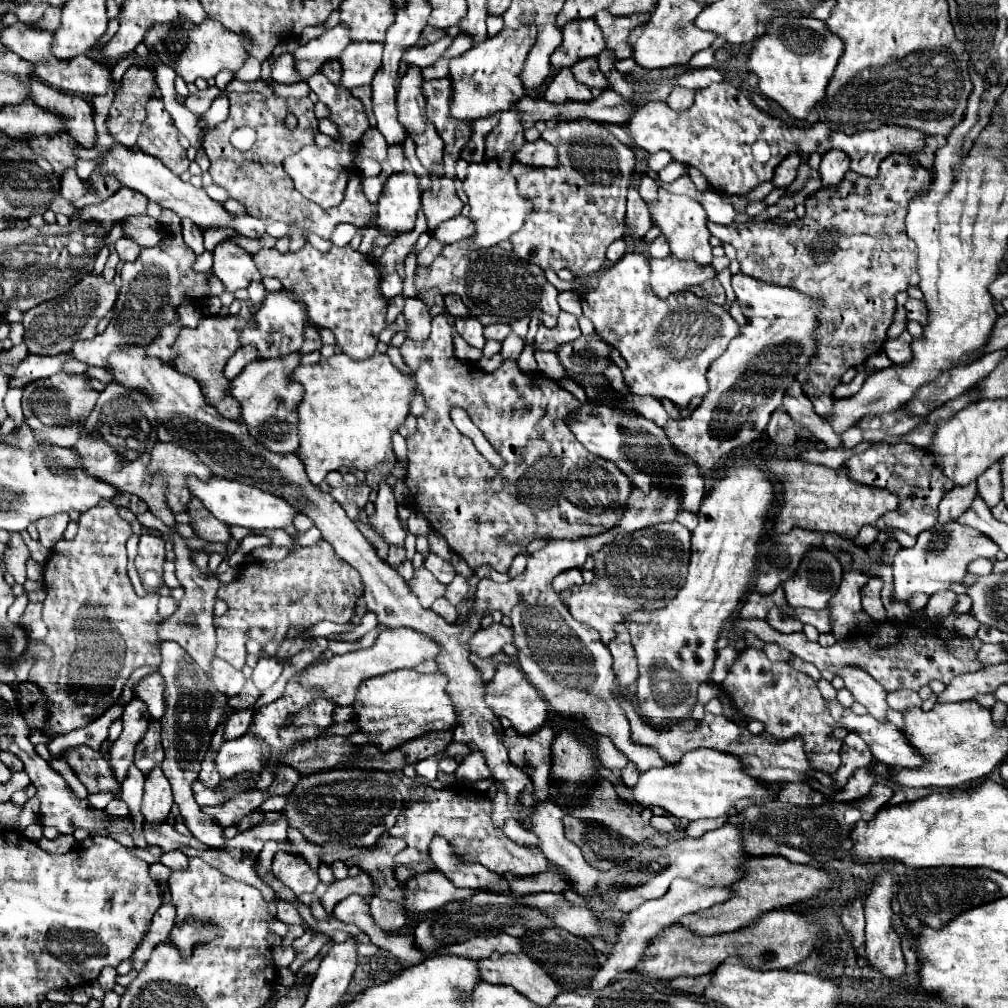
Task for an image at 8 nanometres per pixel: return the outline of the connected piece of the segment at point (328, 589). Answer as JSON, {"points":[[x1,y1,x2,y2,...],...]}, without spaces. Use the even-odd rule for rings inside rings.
{"points":[[325,540,314,547,299,547,287,559,279,562,245,563,229,585,219,587,219,599,223,599,229,609,225,615,215,617,215,657,241,669,247,657,247,639,257,639,263,643,273,639,283,641,289,629,309,629,313,623,323,619,349,623,355,615,361,595,363,583,359,573,349,563,345,563],[233,605,239,605,239,613,233,613]]}

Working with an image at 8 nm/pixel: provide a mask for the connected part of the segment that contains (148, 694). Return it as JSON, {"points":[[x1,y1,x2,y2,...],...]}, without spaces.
{"points":[[151,673,139,679,133,685,133,697,143,699,143,703,147,703,147,711,153,719,163,717,165,705,163,705,163,695,161,695,161,675,159,673]]}

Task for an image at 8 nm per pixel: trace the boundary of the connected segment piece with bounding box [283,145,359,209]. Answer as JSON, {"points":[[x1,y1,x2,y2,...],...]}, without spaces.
{"points":[[307,145,301,151,297,151,293,157,289,157,289,161,293,161,293,165,285,165,283,161,283,169,293,175,293,185,295,189,309,201,317,203,323,209,331,209,335,205,339,205,343,201,343,193,349,181,349,175,359,173,359,169,355,165,333,165,333,149,327,147,317,147,317,145]]}

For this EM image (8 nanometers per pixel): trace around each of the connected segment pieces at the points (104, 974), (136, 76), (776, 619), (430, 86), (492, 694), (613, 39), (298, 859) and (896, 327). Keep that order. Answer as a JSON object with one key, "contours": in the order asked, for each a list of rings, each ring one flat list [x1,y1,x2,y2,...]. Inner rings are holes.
{"contours":[[[107,967,107,969,101,971,101,975,99,975,97,981,103,987,103,991,111,991,113,985,115,985,115,977,117,977,117,971,113,967]],[[129,67,123,85,117,89,115,101,107,115,107,129,111,137,123,145,133,147,145,119,145,103,157,89,155,73,147,69]],[[773,607,767,613,767,623,771,623,771,627,775,627,781,633,795,633,795,631,803,631,803,623,799,619,789,617,781,607]],[[447,77,425,81,423,91,427,91,427,113,435,121,437,127,471,127,467,121,455,121,455,119,447,117,449,115,449,81,447,81]],[[499,663,495,677,485,683,485,701,497,717,507,717,513,723,513,729,521,735,537,731,547,719,547,701,535,687,531,687,531,683,525,679,523,671,517,669,517,665]],[[599,11,599,15,595,15,595,23,599,23,603,37,607,39,607,51,613,53,615,59,627,59,631,57,631,49,627,45,627,37,629,33,639,27,641,23,647,23,647,15,633,15,633,17,613,17,607,11]],[[277,851,273,857,273,875,283,881,295,895,313,893,319,877,301,855]],[[898,307,893,317,893,323,888,329,887,340,898,337,906,329,907,321,904,307]]]}

